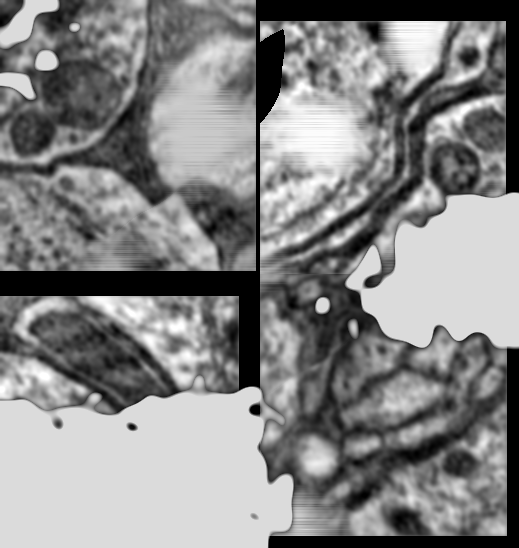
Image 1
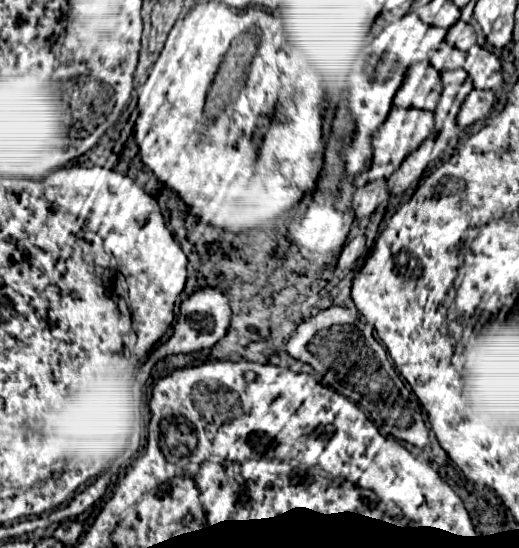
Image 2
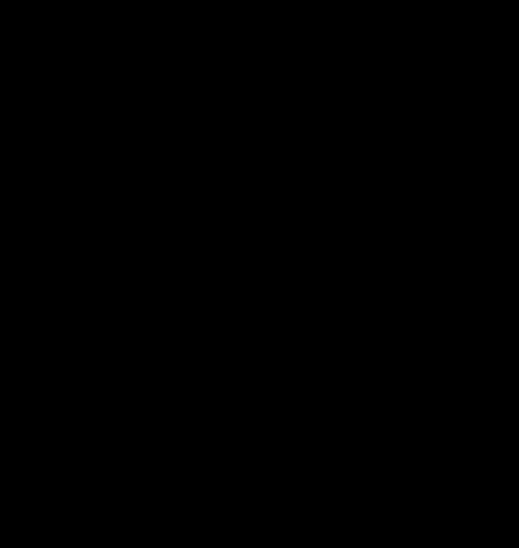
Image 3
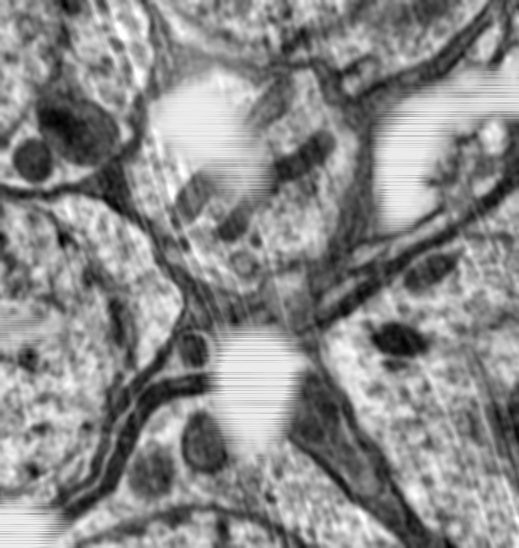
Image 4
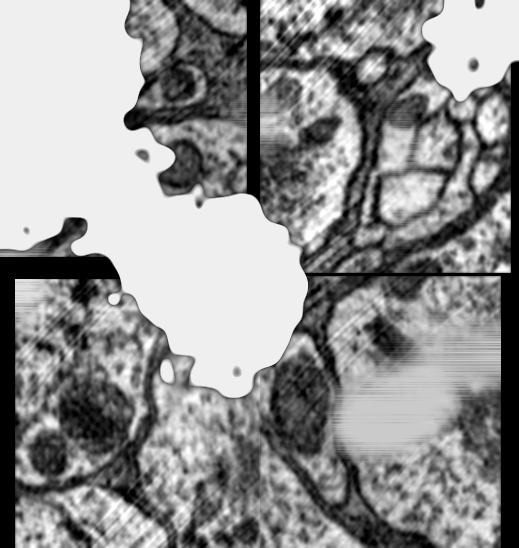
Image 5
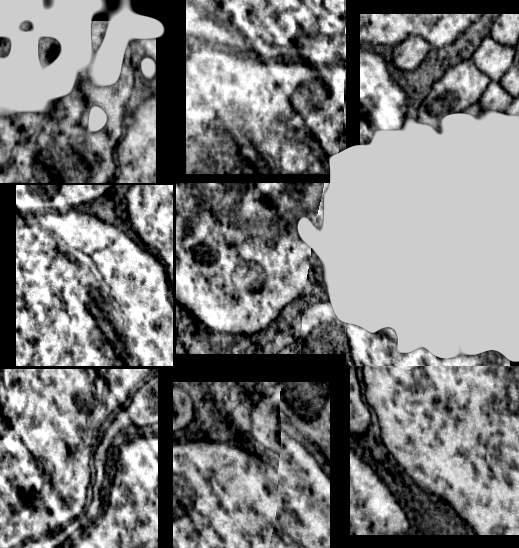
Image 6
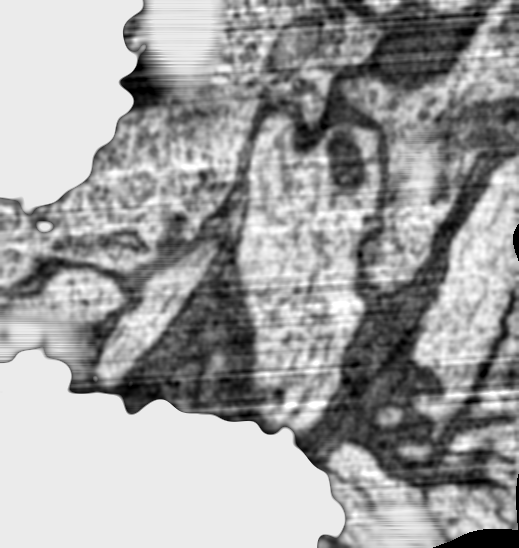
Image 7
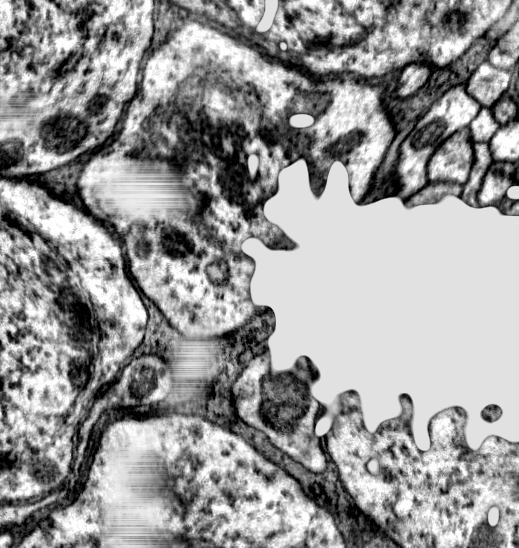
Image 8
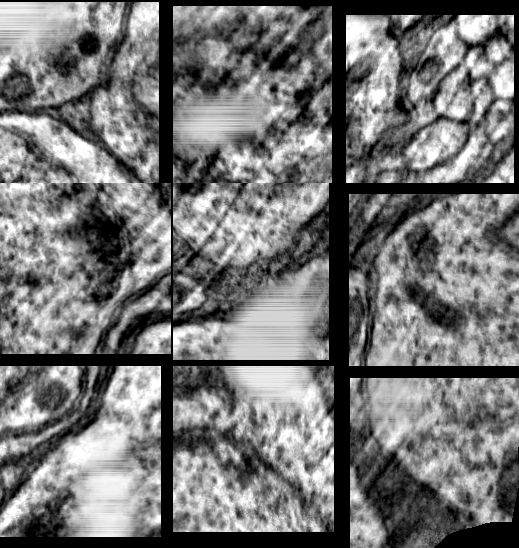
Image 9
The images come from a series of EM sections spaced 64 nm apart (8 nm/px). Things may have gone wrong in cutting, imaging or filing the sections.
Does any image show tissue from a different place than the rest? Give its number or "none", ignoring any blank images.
7

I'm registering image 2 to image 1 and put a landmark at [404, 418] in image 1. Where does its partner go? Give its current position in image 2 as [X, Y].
[394, 162]

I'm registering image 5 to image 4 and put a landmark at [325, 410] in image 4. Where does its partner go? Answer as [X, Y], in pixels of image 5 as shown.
[316, 408]

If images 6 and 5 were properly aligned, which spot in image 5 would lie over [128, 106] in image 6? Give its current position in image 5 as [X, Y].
[156, 337]

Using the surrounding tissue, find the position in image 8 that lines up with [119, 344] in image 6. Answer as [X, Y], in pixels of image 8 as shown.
[83, 319]

